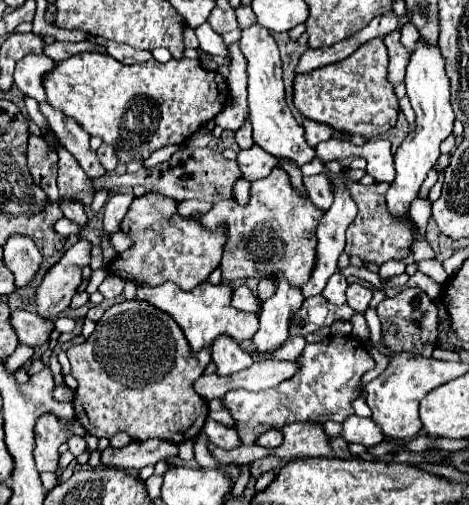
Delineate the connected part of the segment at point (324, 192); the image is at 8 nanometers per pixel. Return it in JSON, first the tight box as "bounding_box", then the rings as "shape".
{"bounding_box":[304,173,332,209],"shape":[[[320,173],[312,177],[304,177],[304,189],[308,191],[308,197],[312,203],[320,209],[328,209],[332,205],[332,189],[330,189],[330,177]]]}

